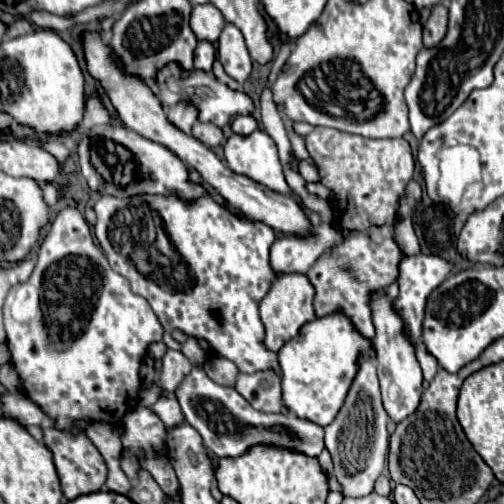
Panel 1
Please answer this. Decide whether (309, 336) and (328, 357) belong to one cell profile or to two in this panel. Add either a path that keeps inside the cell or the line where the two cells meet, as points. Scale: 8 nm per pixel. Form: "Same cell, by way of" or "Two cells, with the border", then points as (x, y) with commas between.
Same cell, by way of (321, 344)

